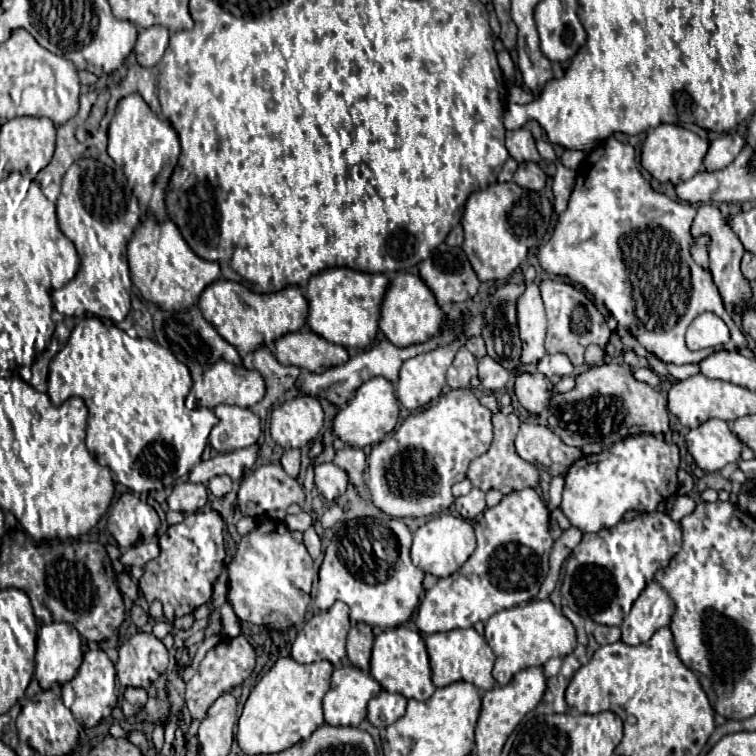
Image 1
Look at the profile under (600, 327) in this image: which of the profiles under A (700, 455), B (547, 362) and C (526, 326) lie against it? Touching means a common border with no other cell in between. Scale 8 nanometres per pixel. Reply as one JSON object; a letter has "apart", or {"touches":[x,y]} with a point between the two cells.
{"A":"apart","B":{"touches":[567,356]},"C":{"touches":[546,318]}}

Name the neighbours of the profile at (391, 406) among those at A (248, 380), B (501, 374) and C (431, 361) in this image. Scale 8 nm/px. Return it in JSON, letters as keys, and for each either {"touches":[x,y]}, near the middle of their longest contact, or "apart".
{"A":"apart","B":"apart","C":{"touches":[397,397]}}

